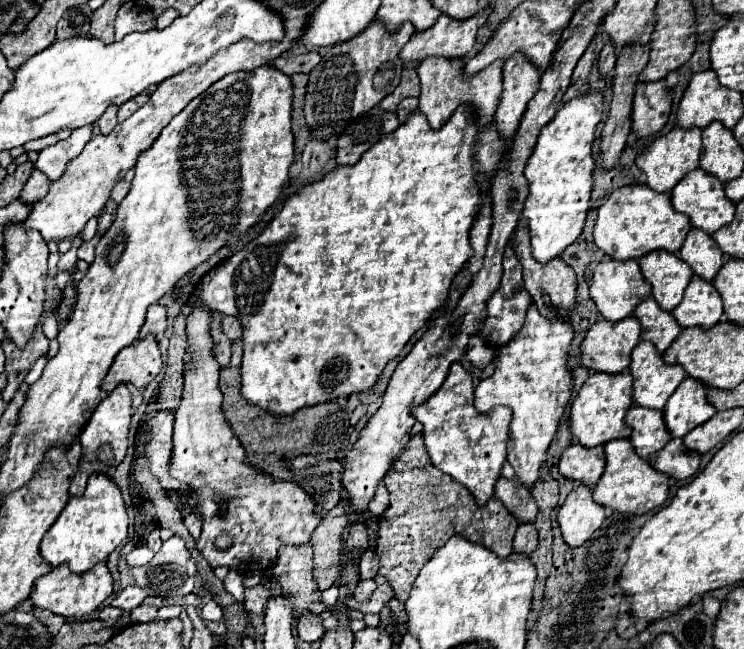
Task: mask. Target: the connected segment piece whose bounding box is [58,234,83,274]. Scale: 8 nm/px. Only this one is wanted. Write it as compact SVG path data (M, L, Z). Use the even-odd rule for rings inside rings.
M81 234L77 236L77 238L73 238L73 246L71 246L70 250L65 254L60 256L60 260L58 263L59 269L64 269L68 274L73 273L76 271L76 262L77 258L77 246L81 244L83 240L81 240Z

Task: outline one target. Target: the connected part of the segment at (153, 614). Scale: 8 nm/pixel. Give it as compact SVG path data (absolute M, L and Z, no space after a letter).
M137 606L131 612L131 622L149 622L157 618L157 608L155 606Z

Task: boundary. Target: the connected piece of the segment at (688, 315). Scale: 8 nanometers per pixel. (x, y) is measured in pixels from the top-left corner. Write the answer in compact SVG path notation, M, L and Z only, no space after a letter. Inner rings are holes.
M693 276L683 294L683 300L679 302L679 306L675 306L673 316L683 328L689 326L711 328L723 318L721 294L715 290L713 282Z

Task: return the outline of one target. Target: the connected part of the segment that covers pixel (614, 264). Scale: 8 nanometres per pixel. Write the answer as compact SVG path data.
M605 256L597 264L597 270L591 278L591 292L589 294L595 300L603 318L609 322L617 322L617 320L631 316L633 310L637 308L637 304L651 296L651 284L647 284L647 280L643 278L637 260L613 260L613 258Z

